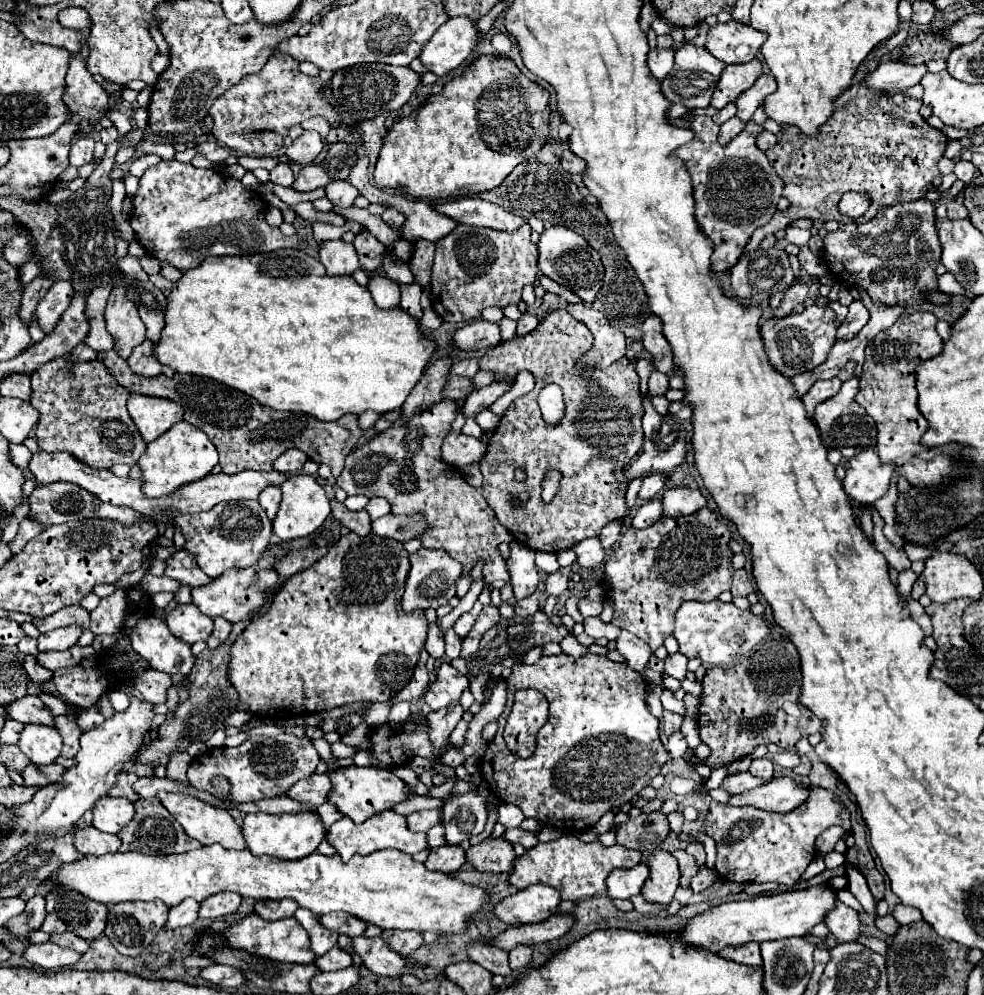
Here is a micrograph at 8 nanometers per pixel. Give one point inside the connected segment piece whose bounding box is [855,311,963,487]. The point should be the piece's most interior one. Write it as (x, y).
(887, 390)

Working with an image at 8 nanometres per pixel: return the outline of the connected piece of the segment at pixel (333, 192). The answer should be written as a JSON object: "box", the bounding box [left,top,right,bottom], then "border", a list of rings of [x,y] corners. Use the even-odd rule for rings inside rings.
{"box":[325,181,359,207],"border":[[[333,181],[325,191],[327,191],[327,199],[339,207],[353,207],[355,197],[359,195],[359,191],[349,181]]]}

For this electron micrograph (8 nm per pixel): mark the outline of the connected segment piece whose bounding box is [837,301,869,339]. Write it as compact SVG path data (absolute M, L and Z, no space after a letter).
M853 301L849 305L849 313L847 313L845 321L837 329L837 335L839 335L837 339L843 339L847 335L857 335L867 325L867 321L869 321L867 307L861 301Z

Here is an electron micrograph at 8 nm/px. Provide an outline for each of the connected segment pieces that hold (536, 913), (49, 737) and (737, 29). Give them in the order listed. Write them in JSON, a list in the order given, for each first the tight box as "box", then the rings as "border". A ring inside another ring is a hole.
[{"box":[495,885,561,925],"border":[[[531,885],[505,897],[495,905],[495,915],[509,925],[525,925],[547,919],[557,913],[561,897],[549,885]]]},{"box":[19,723,63,765],"border":[[[29,723],[21,731],[21,739],[19,739],[21,751],[29,757],[31,763],[37,763],[37,765],[53,763],[61,753],[61,745],[63,741],[59,731],[49,725]]]},{"box":[705,21,765,65],"border":[[[729,21],[709,27],[705,49],[719,61],[727,65],[737,65],[755,59],[763,43],[765,35],[755,31],[751,25]]]}]

